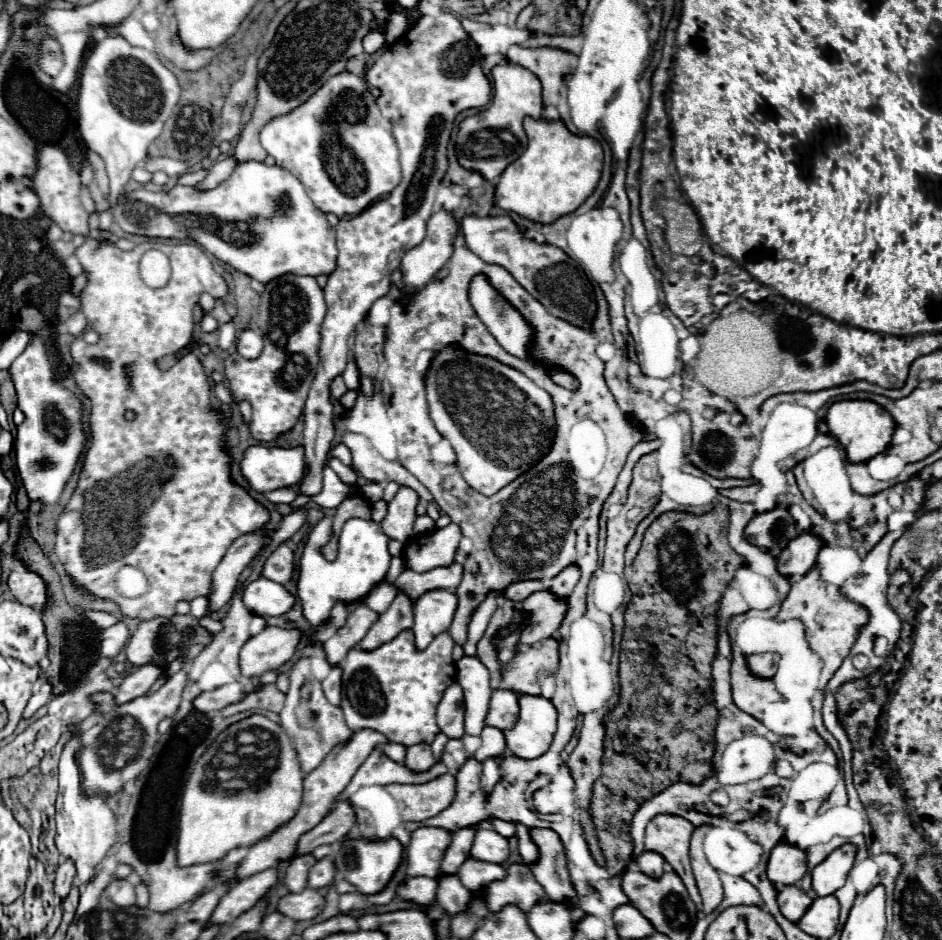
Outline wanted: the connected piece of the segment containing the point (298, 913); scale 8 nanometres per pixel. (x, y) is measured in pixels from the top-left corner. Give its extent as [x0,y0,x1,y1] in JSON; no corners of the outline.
[278,888,326,920]

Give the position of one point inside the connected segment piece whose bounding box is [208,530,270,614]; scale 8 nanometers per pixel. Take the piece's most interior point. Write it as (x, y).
(225, 577)

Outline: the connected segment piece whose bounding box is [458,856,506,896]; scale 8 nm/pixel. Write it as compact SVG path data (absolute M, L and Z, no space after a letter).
M466 858L464 864L458 868L458 878L460 882L474 894L474 896L484 896L480 892L482 886L488 886L492 880L504 878L504 866L502 864L492 864L476 858Z

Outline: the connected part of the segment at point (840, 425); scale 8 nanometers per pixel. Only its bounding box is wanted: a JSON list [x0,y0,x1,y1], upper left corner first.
[826,400,896,462]

